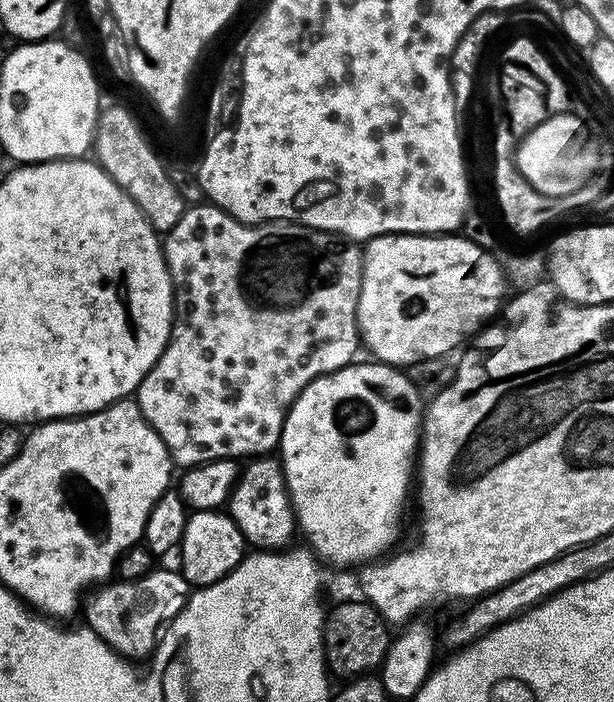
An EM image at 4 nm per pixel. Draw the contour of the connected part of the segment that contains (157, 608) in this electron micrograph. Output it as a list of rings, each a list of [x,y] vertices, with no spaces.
[[[174,568],[154,570],[136,582],[117,580],[93,594],[87,610],[87,627],[125,659],[149,657],[155,648],[159,628],[183,610],[187,588],[183,576]]]

